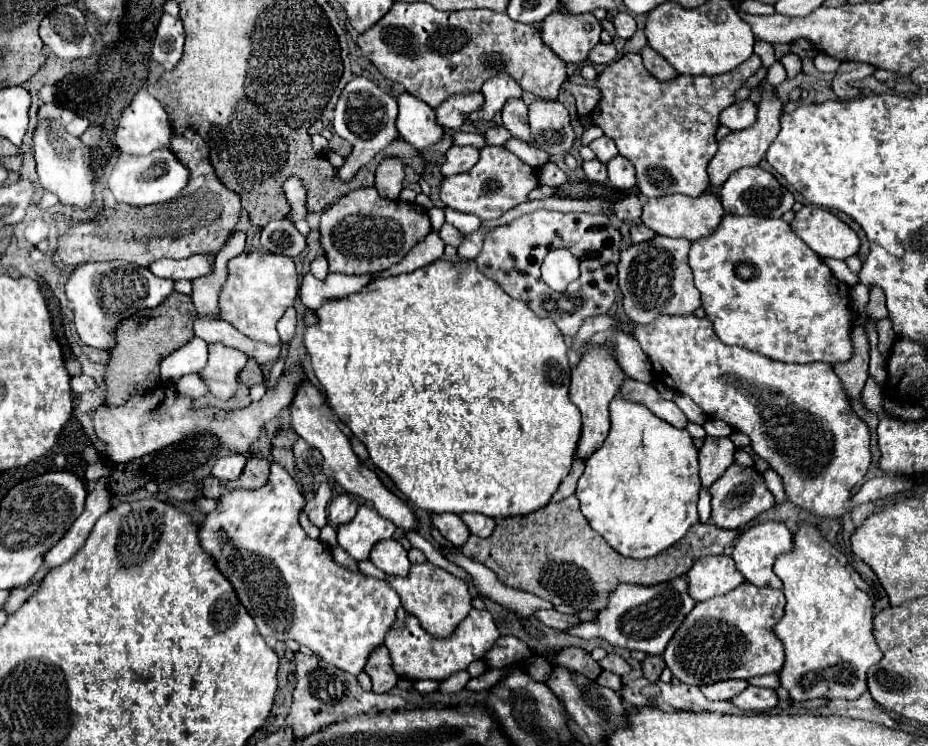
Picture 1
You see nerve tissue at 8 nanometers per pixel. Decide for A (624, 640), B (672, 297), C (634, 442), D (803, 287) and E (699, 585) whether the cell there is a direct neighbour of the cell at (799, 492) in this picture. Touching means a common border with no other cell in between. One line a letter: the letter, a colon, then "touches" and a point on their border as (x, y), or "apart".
A: apart
B: touches (661, 314)
C: apart
D: touches (759, 352)
E: apart

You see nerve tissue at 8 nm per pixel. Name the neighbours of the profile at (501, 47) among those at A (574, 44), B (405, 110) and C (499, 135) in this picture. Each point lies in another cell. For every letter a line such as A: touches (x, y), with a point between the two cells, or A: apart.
A: touches (549, 48)
B: touches (420, 100)
C: apart

